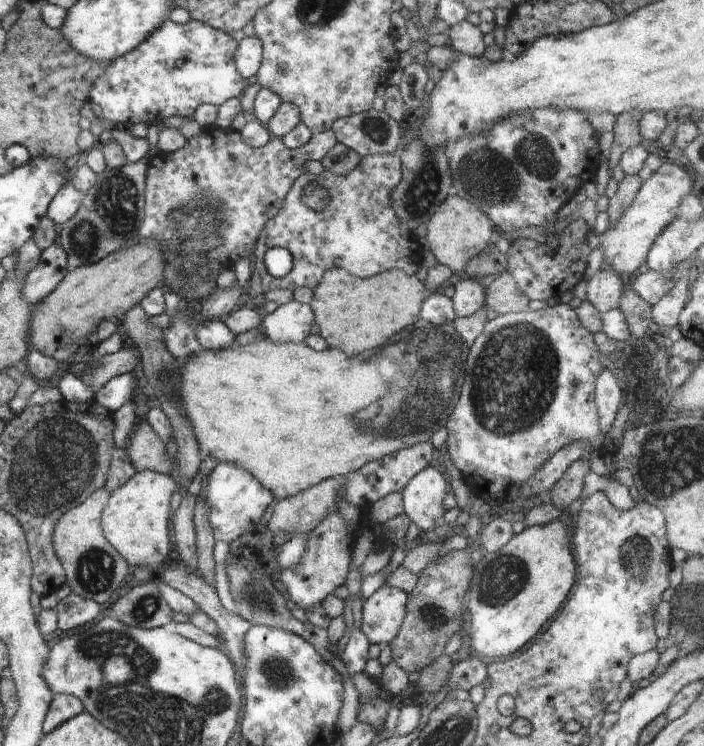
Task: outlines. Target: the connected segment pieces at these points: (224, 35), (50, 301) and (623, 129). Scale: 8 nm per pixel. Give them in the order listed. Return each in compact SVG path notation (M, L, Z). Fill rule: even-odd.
M167 18L134 50L111 62L106 72L90 86L88 101L100 106L105 124L113 122L117 126L132 128L136 124L160 125L164 118L172 116L190 118L202 103L219 107L231 98L242 96L247 84L246 79L236 70L237 46L238 43L228 32L197 20L178 24Z
M156 238L139 240L134 246L124 247L114 254L108 254L94 264L86 264L69 270L62 282L43 298L32 312L32 346L44 356L52 357L58 362L71 362L80 345L94 340L95 331L102 320L119 321L133 306L160 283L164 260L162 247Z
M627 110L616 117L614 125L614 141L611 145L609 158L609 176L619 164L620 157L632 146L640 145L644 139L641 135L639 122L643 113L640 110Z

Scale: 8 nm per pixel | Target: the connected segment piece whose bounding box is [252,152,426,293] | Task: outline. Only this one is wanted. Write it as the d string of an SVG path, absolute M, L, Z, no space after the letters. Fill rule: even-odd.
M399 152L361 157L358 166L346 175L306 172L294 184L280 212L268 221L259 234L253 252L253 270L260 274L263 292L292 290L306 286L314 290L324 272L344 268L360 278L376 276L382 270L396 268L415 275L422 265L426 249L406 224L400 222L390 206L390 193L402 180ZM307 183L318 183L328 190L330 202L324 210L312 210L302 204L300 196ZM280 247L290 251L294 259L292 270L284 278L274 278L264 266L264 255L270 248Z

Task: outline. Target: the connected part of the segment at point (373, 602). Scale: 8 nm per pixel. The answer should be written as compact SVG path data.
M383 585L362 606L362 632L372 644L391 642L400 631L406 615L407 593Z

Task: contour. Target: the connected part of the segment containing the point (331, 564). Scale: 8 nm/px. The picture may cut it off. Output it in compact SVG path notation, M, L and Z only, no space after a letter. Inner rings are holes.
M340 510L330 512L322 523L310 530L307 550L300 564L294 570L282 568L279 586L301 609L310 608L322 602L333 594L336 588L345 584L352 555L348 550L350 548L350 531L347 530L346 522L341 516Z

